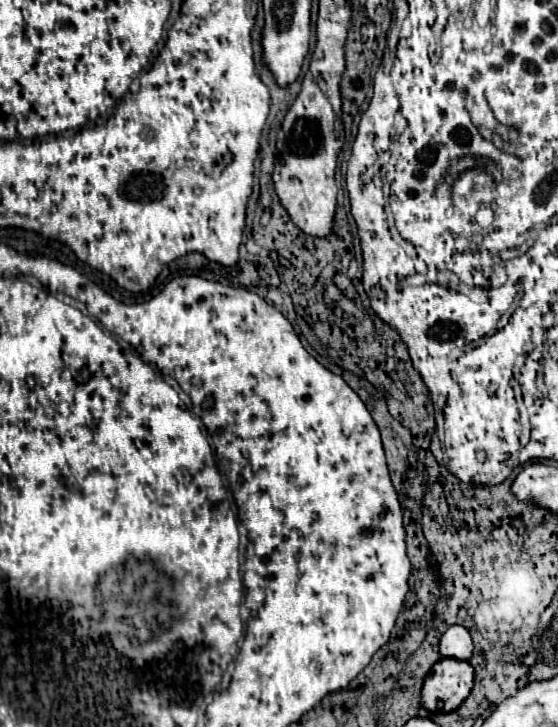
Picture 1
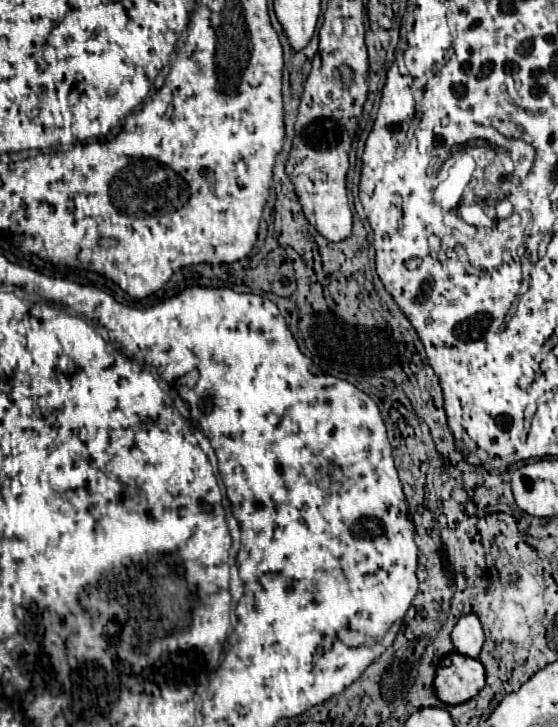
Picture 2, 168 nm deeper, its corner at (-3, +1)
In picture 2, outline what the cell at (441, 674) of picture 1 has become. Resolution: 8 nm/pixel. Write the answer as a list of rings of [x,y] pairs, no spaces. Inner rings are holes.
[[[452,652],[436,670],[434,690],[446,704],[462,704],[484,688],[484,666],[470,656]]]

